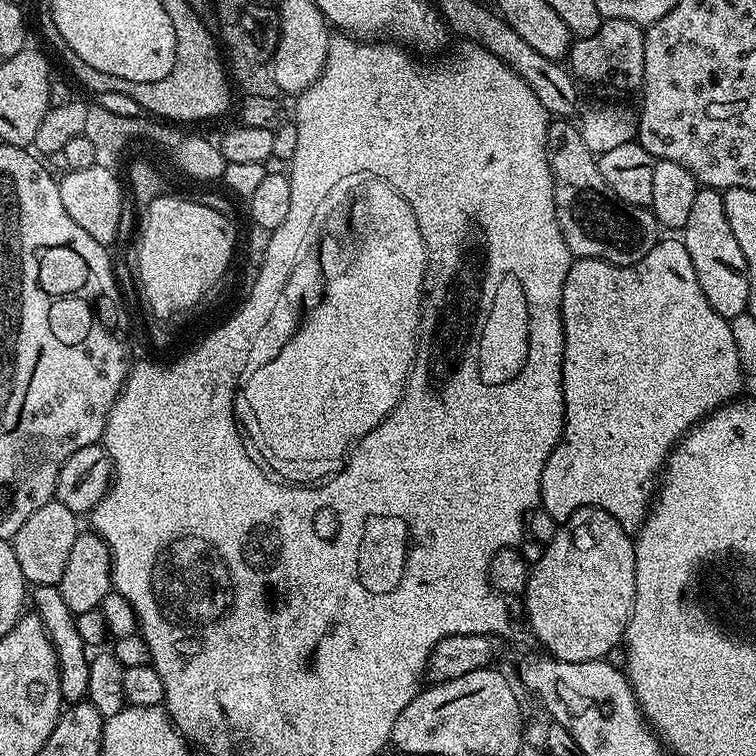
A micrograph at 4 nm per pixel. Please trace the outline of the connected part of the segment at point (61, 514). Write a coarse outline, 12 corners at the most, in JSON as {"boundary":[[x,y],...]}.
{"boundary":[[53,498],[10,543],[29,585],[59,585],[77,513]]}

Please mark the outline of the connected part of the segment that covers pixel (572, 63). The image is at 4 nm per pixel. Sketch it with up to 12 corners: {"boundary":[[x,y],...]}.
{"boundary":[[612,16],[573,39],[571,75],[628,98],[644,86],[641,25]]}

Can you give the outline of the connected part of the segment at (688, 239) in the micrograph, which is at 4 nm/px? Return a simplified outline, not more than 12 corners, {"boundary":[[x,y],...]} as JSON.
{"boundary":[[697,191],[682,239],[706,302],[747,312],[748,263],[723,191]]}

